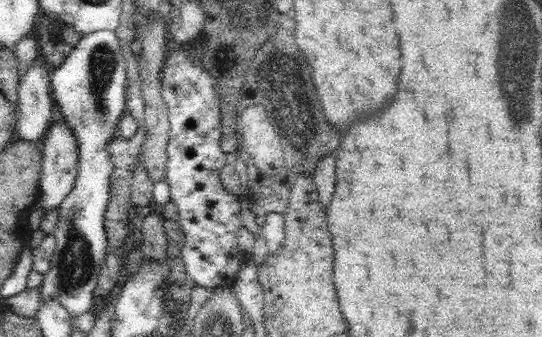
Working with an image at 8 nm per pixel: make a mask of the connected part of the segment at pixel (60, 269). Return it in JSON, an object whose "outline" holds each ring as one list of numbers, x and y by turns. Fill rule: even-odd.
{"outline":[[95,31,83,36,63,63,51,70,50,80,53,86,52,97,56,106,56,114,65,118,65,122,73,128,74,135,77,137,79,167,77,167,77,177,75,177,71,193,59,205,58,222,53,233,56,239,56,249,50,257,50,269,44,273,41,297,42,302,49,298,57,298,57,302,61,302,69,310,69,315,74,320,88,312,94,303,93,289,97,286,97,277,102,271,109,248,105,235,105,212,111,197,111,175,116,168,107,144,110,143,112,137,117,135,119,116,127,111,125,91,128,85,127,61,123,56,117,35]]}

